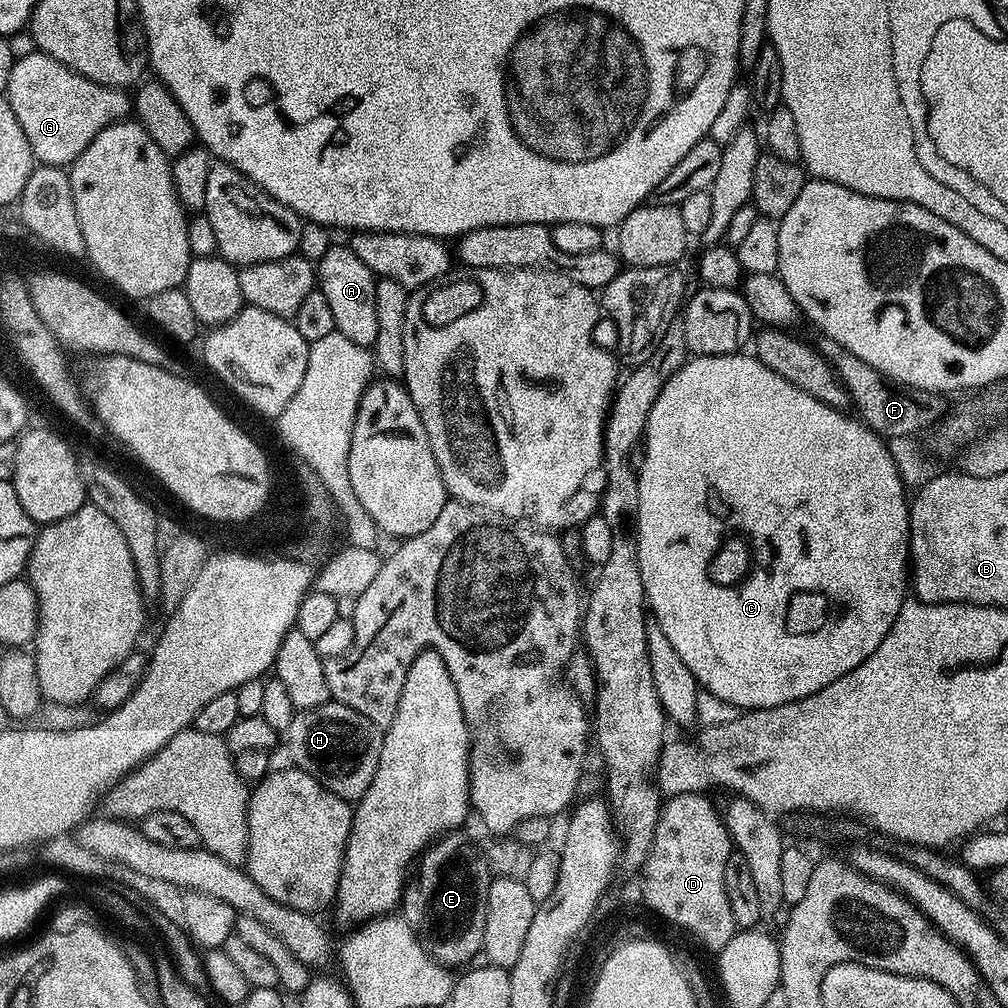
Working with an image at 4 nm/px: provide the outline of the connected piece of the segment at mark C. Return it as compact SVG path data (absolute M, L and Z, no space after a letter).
M737 354L735 356L696 356L695 358L689 359L688 363L682 365L682 367L668 379L666 386L662 386L662 390L654 402L654 410L650 410L650 418L648 419L648 425L644 431L644 438L642 441L644 461L642 461L641 464L639 461L638 475L636 478L636 481L638 482L636 541L638 542L638 566L642 570L644 598L647 607L650 609L651 619L658 622L663 633L666 634L671 645L674 646L675 653L682 658L682 661L686 662L687 669L690 670L697 680L699 687L705 692L722 698L722 702L730 702L742 710L773 708L774 706L782 706L786 702L798 702L810 694L818 694L818 690L830 686L830 682L838 682L838 678L842 678L842 674L850 674L850 670L854 670L859 664L866 662L866 658L870 658L870 654L874 654L874 650L878 650L882 638L886 638L890 626L894 626L894 622L898 618L898 610L902 610L904 601L909 595L909 493L906 491L902 478L894 466L894 458L890 458L890 450L888 449L885 437L879 436L877 432L873 432L863 420L857 418L855 415L852 415L852 417L847 416L848 414L847 411L839 408L831 408L826 402L822 402L818 398L806 394L806 390L798 390L798 386L786 382L786 378L782 378L782 374L774 374L774 370L767 368L764 363L757 360L755 355L752 354Z

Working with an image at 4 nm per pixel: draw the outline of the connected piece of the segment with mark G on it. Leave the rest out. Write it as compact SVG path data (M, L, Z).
M39 50L15 61L10 70L6 99L18 118L18 126L22 126L22 134L26 134L26 142L30 142L33 161L57 166L71 165L102 129L125 119L132 110L132 100L125 89L96 83Z

